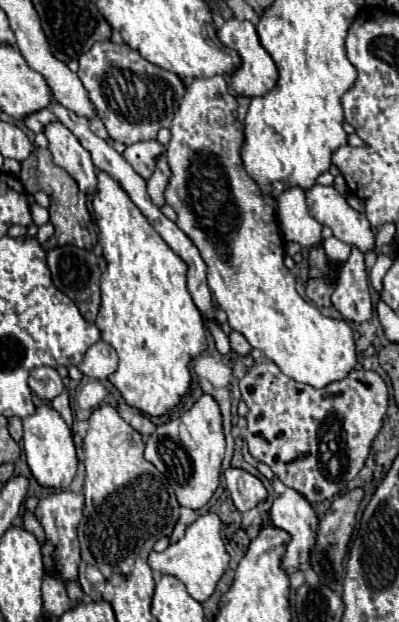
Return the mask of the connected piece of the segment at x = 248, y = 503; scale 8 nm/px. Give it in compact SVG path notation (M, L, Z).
M227 468L223 474L225 474L227 490L239 512L247 512L247 510L259 506L267 498L267 490L265 490L263 482L255 476L251 476L249 472L237 470L237 468Z

